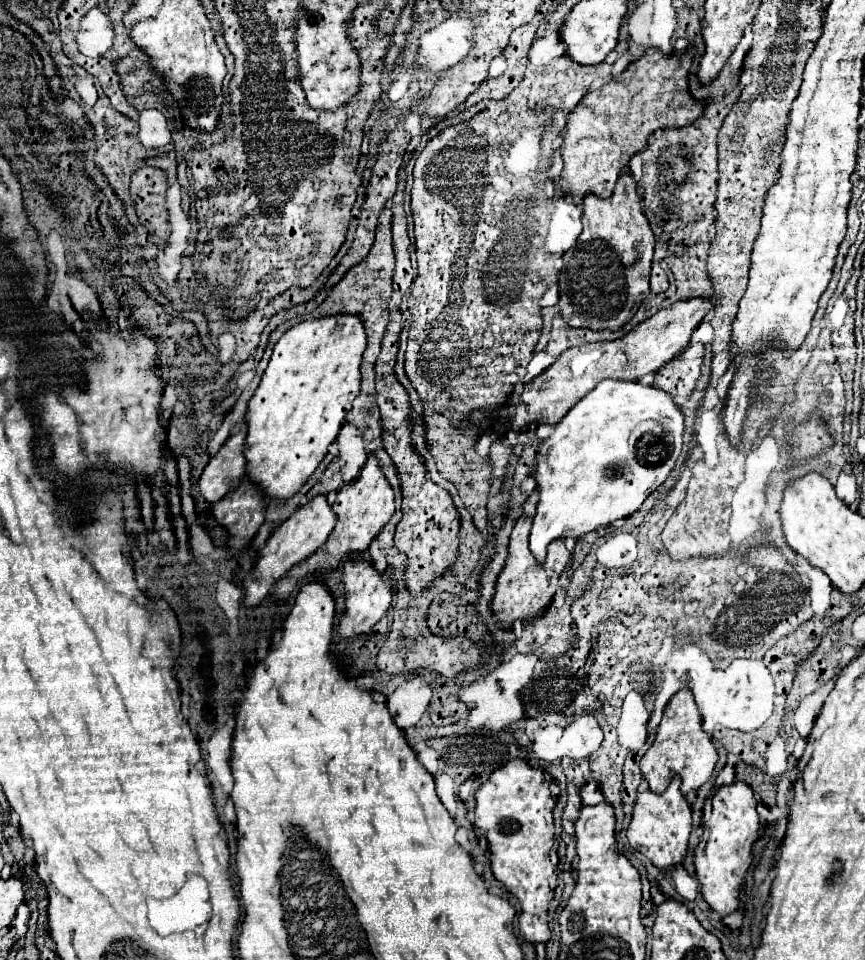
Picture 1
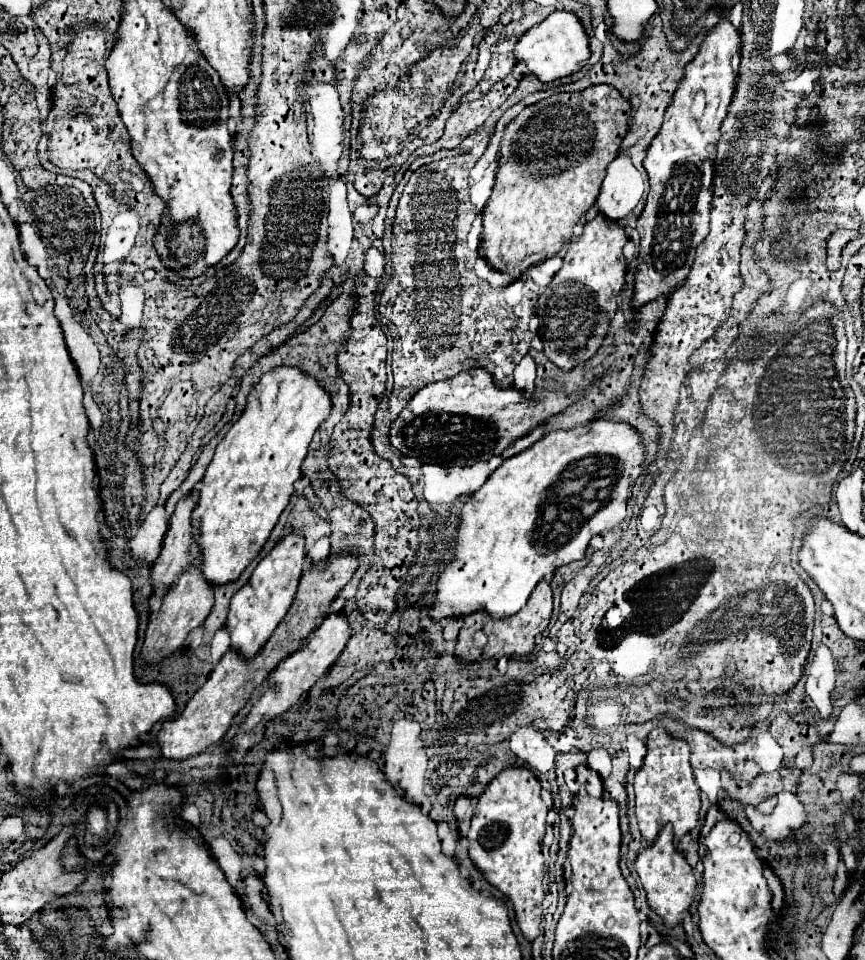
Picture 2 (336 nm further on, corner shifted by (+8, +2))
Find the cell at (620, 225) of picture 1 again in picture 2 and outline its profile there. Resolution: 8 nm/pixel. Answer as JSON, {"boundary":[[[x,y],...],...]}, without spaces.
{"boundary":[[[594,218],[584,226],[582,236],[570,242],[562,270],[556,272],[546,292],[538,298],[538,336],[544,342],[544,354],[564,372],[590,360],[608,334],[610,320],[618,310],[618,294],[624,286],[626,258],[622,248],[626,242],[628,238],[620,224]]]}

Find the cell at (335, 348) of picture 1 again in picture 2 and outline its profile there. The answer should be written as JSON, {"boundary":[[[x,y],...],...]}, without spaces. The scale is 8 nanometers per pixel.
{"boundary":[[[282,366],[278,370],[270,370],[260,378],[258,386],[254,386],[240,420],[232,424],[216,448],[216,454],[200,482],[200,498],[192,512],[192,530],[200,548],[200,570],[206,582],[220,586],[238,580],[244,568],[260,554],[272,528],[278,522],[278,516],[288,506],[288,500],[294,492],[294,482],[300,478],[300,466],[306,458],[308,444],[316,428],[330,416],[330,410],[332,402],[324,388],[314,378],[302,374],[296,368]]]}

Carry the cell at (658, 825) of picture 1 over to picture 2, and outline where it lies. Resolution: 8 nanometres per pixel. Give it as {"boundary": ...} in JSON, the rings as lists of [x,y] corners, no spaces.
{"boundary":[[[664,826],[656,842],[640,852],[636,860],[636,872],[640,876],[642,888],[646,890],[650,908],[662,918],[662,922],[668,928],[678,926],[684,920],[684,916],[690,912],[690,906],[696,898],[696,878],[684,856],[674,848],[670,826]]]}

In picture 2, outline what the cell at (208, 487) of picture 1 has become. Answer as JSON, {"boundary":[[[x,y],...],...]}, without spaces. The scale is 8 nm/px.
{"boundary":[[[192,496],[180,500],[170,518],[170,528],[164,536],[162,552],[152,566],[152,590],[172,588],[178,576],[198,558],[198,546],[190,528],[190,514],[196,502]]]}

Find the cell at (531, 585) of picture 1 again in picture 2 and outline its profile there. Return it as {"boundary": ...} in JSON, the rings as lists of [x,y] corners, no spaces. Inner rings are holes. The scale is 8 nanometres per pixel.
{"boundary":[[[542,580],[536,590],[530,596],[530,602],[514,616],[504,618],[504,620],[492,620],[488,614],[478,612],[478,614],[470,614],[464,618],[464,626],[460,628],[458,640],[456,640],[456,648],[454,648],[454,656],[462,662],[462,664],[472,664],[472,662],[482,662],[482,660],[498,660],[502,656],[528,656],[534,646],[536,646],[536,636],[540,632],[544,632],[544,628],[548,626],[552,616],[552,590],[550,584],[546,580]],[[476,632],[484,632],[488,638],[488,644],[484,648],[478,648],[474,644],[474,634]]]}

